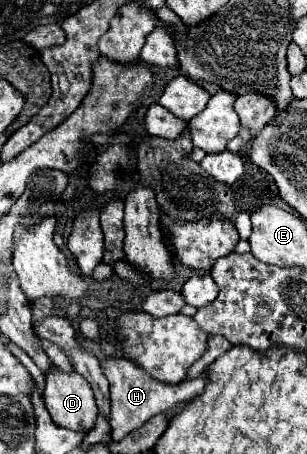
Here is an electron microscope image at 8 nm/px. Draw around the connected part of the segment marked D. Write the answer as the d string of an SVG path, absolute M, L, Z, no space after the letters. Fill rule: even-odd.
M51 365L45 373L43 399L57 425L85 431L95 425L97 403L93 399L93 391L83 375L77 375L77 371L63 373L59 367Z

